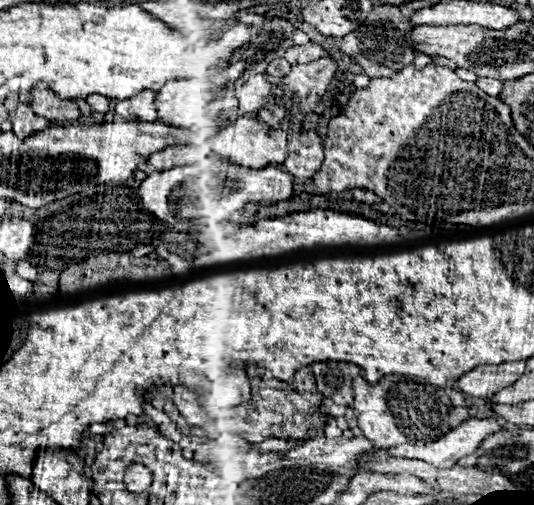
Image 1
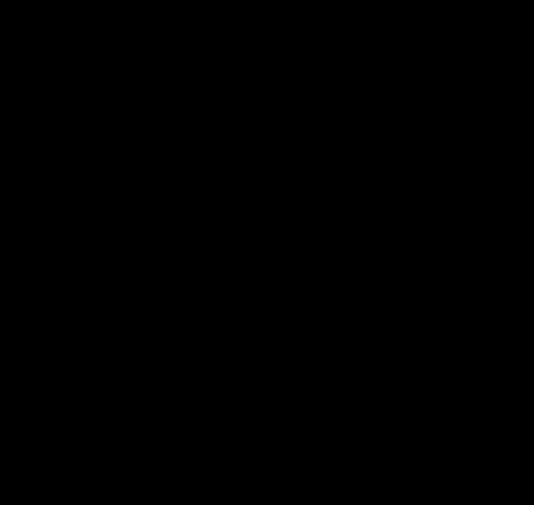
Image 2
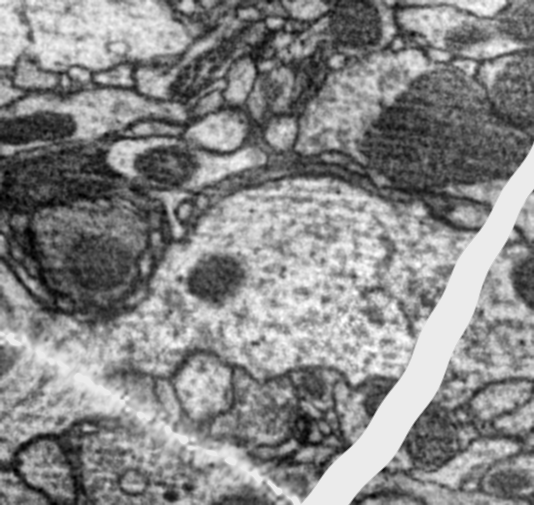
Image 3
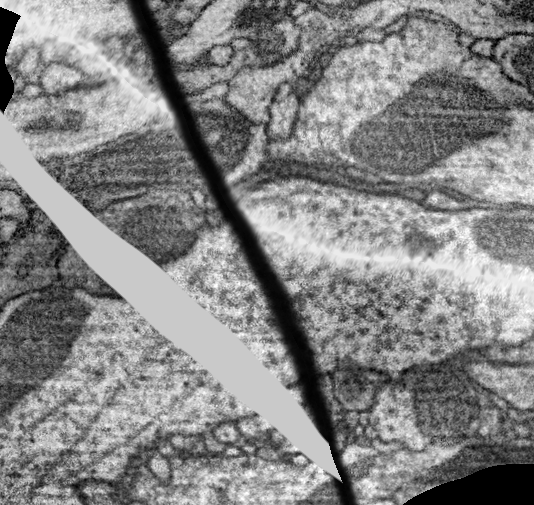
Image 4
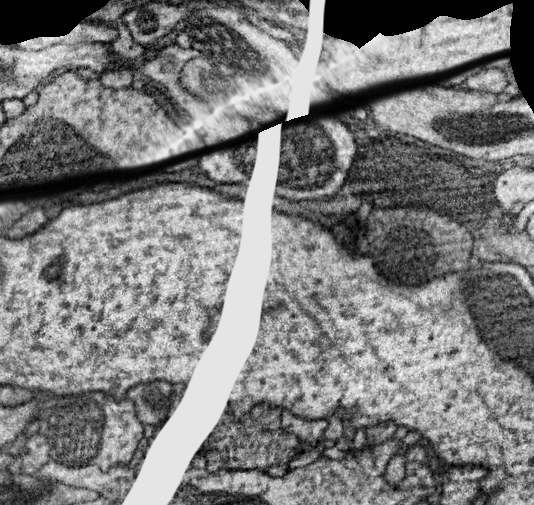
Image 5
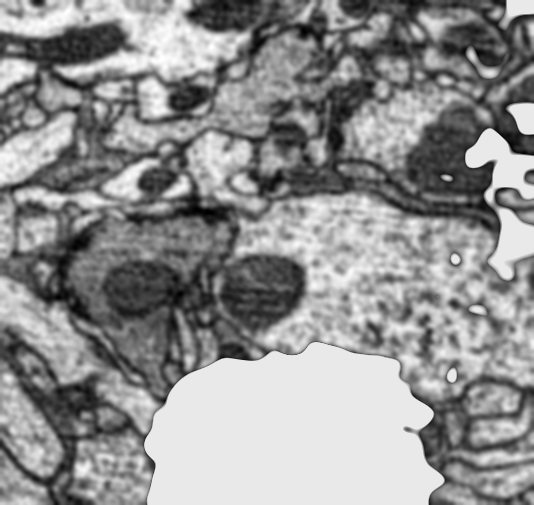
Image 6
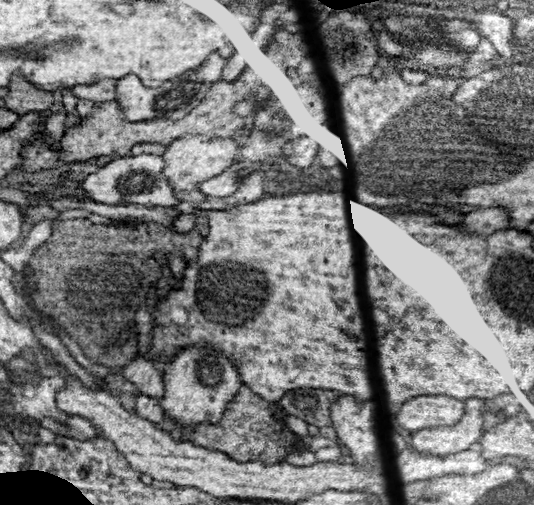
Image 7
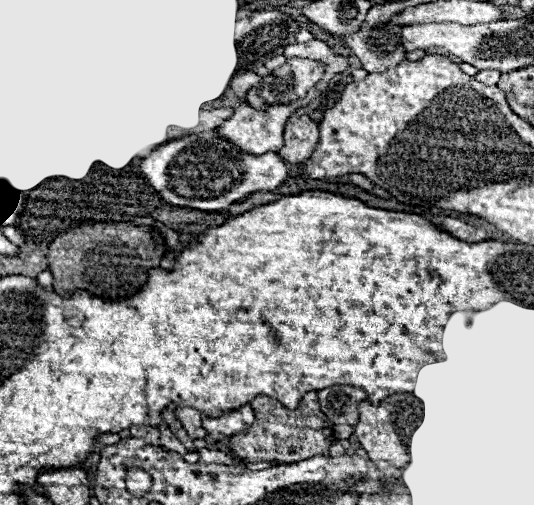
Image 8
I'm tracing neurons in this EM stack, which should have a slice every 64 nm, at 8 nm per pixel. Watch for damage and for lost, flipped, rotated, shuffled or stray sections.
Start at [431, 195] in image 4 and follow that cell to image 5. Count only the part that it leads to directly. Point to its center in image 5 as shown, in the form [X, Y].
[35, 221]

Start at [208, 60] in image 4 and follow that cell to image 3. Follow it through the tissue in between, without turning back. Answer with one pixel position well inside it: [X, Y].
[241, 76]

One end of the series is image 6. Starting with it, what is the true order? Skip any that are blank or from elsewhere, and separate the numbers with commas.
6, 7, 3, 1, 8, 5, 4

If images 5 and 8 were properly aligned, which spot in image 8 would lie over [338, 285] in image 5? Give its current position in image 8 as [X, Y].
[184, 287]

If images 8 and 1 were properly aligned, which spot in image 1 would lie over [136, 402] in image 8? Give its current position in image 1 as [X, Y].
[133, 391]

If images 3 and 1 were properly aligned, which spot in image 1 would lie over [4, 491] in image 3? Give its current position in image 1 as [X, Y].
[15, 493]

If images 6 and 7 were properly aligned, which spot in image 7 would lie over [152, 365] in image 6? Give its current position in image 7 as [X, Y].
[117, 368]

